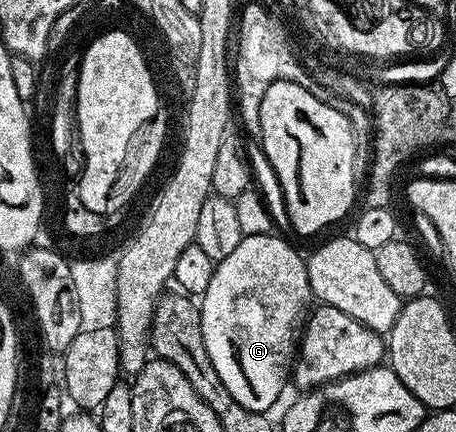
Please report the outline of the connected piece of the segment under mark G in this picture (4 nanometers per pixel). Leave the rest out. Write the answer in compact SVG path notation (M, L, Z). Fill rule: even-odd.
M271 233L243 237L228 257L217 260L212 281L208 281L208 289L200 297L204 345L208 345L208 357L212 357L216 373L220 373L220 381L224 381L228 393L232 393L244 409L263 413L269 412L269 407L281 397L286 383L288 387L312 303L306 259L276 236Z

